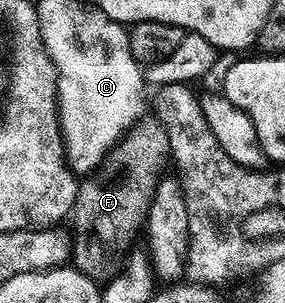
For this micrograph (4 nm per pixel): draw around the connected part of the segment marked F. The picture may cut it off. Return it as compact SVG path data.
M144 116L128 128L103 163L79 182L79 191L69 215L76 270L100 284L106 284L122 270L125 255L144 229L150 201L164 177L163 165L168 165L170 153L163 125L154 116Z

